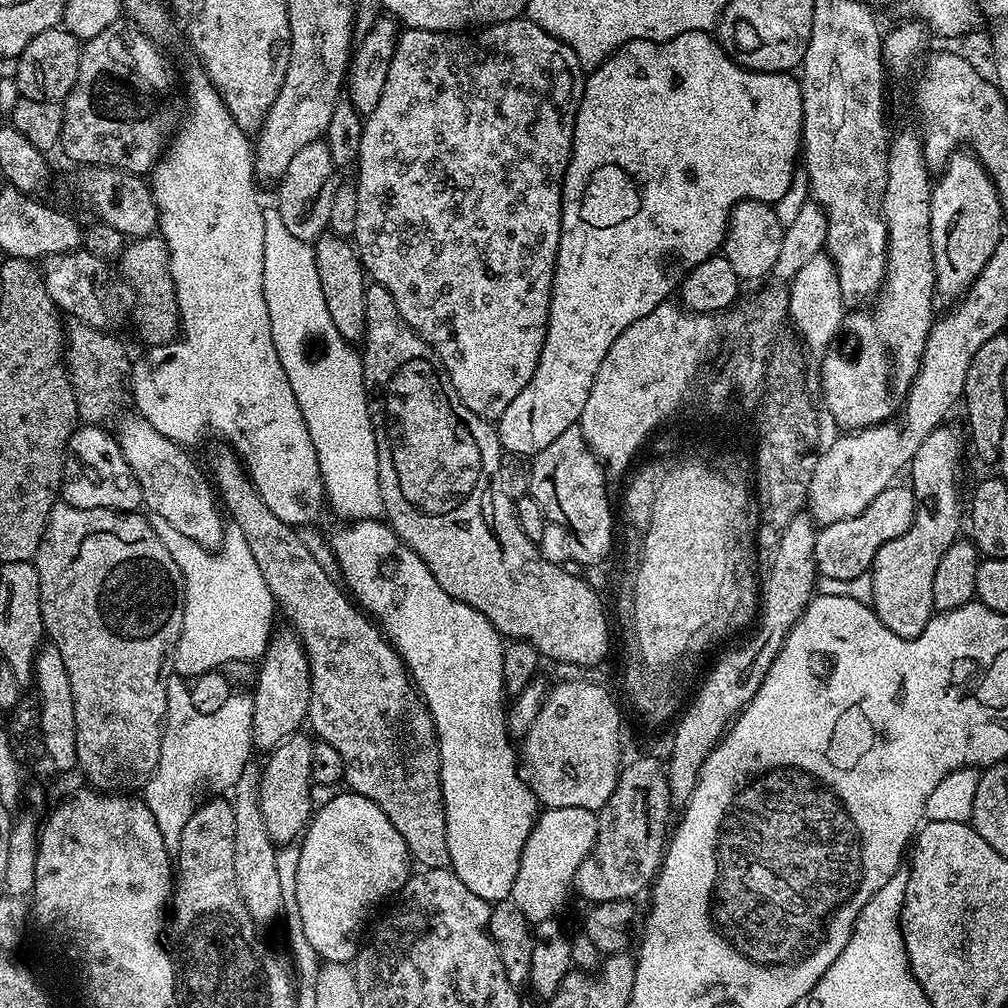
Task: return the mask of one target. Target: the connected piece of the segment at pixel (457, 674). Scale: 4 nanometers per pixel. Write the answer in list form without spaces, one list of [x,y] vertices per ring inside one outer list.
[[[379,519],[361,520],[340,527],[344,528],[338,529],[332,536],[332,552],[344,575],[343,587],[350,593],[351,599],[378,622],[381,633],[403,660],[412,683],[434,718],[436,737],[440,740],[440,785],[451,871],[469,890],[474,890],[478,898],[489,902],[507,901],[515,875],[519,872],[523,847],[537,821],[538,801],[522,775],[517,745],[515,748],[508,737],[502,678],[505,637],[493,626],[490,618],[486,618],[486,614],[474,610],[474,606],[466,606],[466,602],[450,598],[450,594],[434,582],[434,574],[430,574],[426,562],[422,562],[414,550],[407,548],[387,523]]]

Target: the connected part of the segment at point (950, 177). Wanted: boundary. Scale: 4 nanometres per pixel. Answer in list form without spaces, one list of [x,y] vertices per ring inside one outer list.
[[[971,151],[953,152],[935,177],[930,198],[930,242],[937,293],[963,297],[982,274],[982,266],[990,262],[990,254],[994,254],[1005,231],[1004,220],[1006,213],[1000,209],[996,183],[988,177],[988,171]]]

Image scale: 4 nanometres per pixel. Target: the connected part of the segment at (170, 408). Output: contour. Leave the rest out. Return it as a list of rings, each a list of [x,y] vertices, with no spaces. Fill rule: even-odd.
[[[196,66],[194,70],[188,76],[188,104],[192,109],[188,113],[183,113],[182,119],[179,121],[178,127],[175,129],[174,135],[169,139],[166,145],[166,151],[161,155],[160,159],[156,162],[156,167],[152,169],[150,173],[150,187],[152,190],[152,197],[156,203],[156,209],[160,215],[158,221],[158,232],[159,235],[164,237],[166,246],[168,247],[168,261],[170,262],[170,274],[174,278],[174,290],[176,291],[176,301],[180,307],[180,325],[182,329],[182,338],[177,339],[175,342],[170,344],[157,344],[147,349],[148,353],[145,354],[144,360],[136,360],[133,363],[132,370],[130,373],[130,400],[136,403],[139,419],[150,422],[150,426],[154,426],[154,430],[158,430],[158,434],[162,434],[166,438],[170,438],[175,444],[181,446],[189,446],[188,444],[200,444],[208,435],[213,432],[216,436],[221,436],[223,443],[227,445],[229,449],[238,457],[241,464],[244,465],[244,469],[248,472],[248,477],[252,479],[252,484],[256,488],[256,492],[262,498],[262,502],[270,508],[270,511],[274,514],[274,518],[278,518],[282,522],[293,526],[301,526],[300,524],[312,524],[320,516],[320,511],[325,511],[326,508],[326,497],[324,495],[324,483],[322,482],[322,474],[320,473],[320,467],[318,466],[318,454],[314,454],[314,442],[310,442],[310,430],[306,430],[306,418],[302,418],[302,410],[298,410],[298,398],[294,398],[294,390],[290,390],[290,378],[286,378],[286,370],[282,370],[282,362],[278,358],[278,350],[274,346],[274,338],[272,337],[272,331],[270,330],[270,310],[266,306],[266,298],[264,297],[264,243],[262,242],[262,214],[264,208],[262,203],[260,204],[260,196],[256,193],[258,189],[258,181],[256,178],[256,165],[254,163],[254,144],[250,139],[249,133],[244,131],[236,124],[231,118],[229,110],[223,104],[222,98],[219,96],[219,92],[216,91],[215,87],[211,84],[210,78],[205,74],[204,69]]]

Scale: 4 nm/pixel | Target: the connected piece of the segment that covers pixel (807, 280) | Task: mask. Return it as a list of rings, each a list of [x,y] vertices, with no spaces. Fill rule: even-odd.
[[[827,254],[810,258],[810,262],[806,262],[802,270],[798,270],[798,274],[786,289],[789,296],[788,316],[797,335],[803,341],[804,348],[813,357],[814,355],[816,358],[823,357],[841,335],[842,325],[846,319],[846,305],[838,286],[836,264]]]

